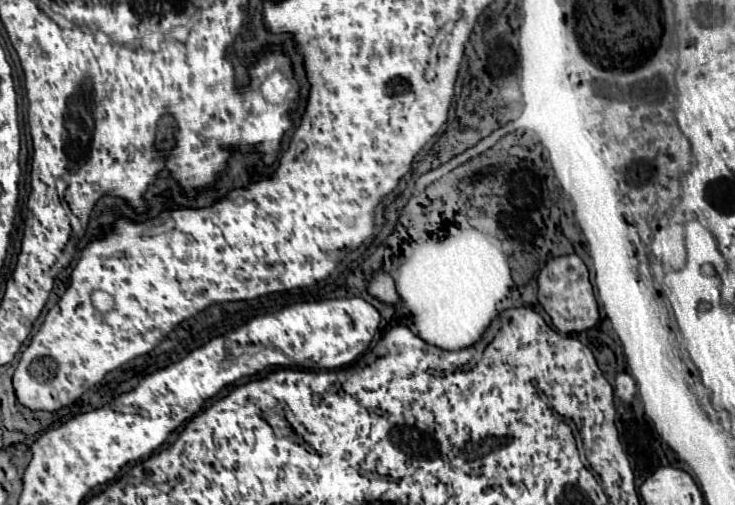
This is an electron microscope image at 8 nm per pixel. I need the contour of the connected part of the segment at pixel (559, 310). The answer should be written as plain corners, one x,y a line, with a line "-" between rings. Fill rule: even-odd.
563,255
563,257
553,257
547,261
547,265
541,269
537,277
539,289
537,289
537,299
545,313
551,317
551,323
555,325
557,331
561,333
581,333
597,325
599,321
599,309
597,301
593,295
593,287
589,283
589,271
581,257
577,255

